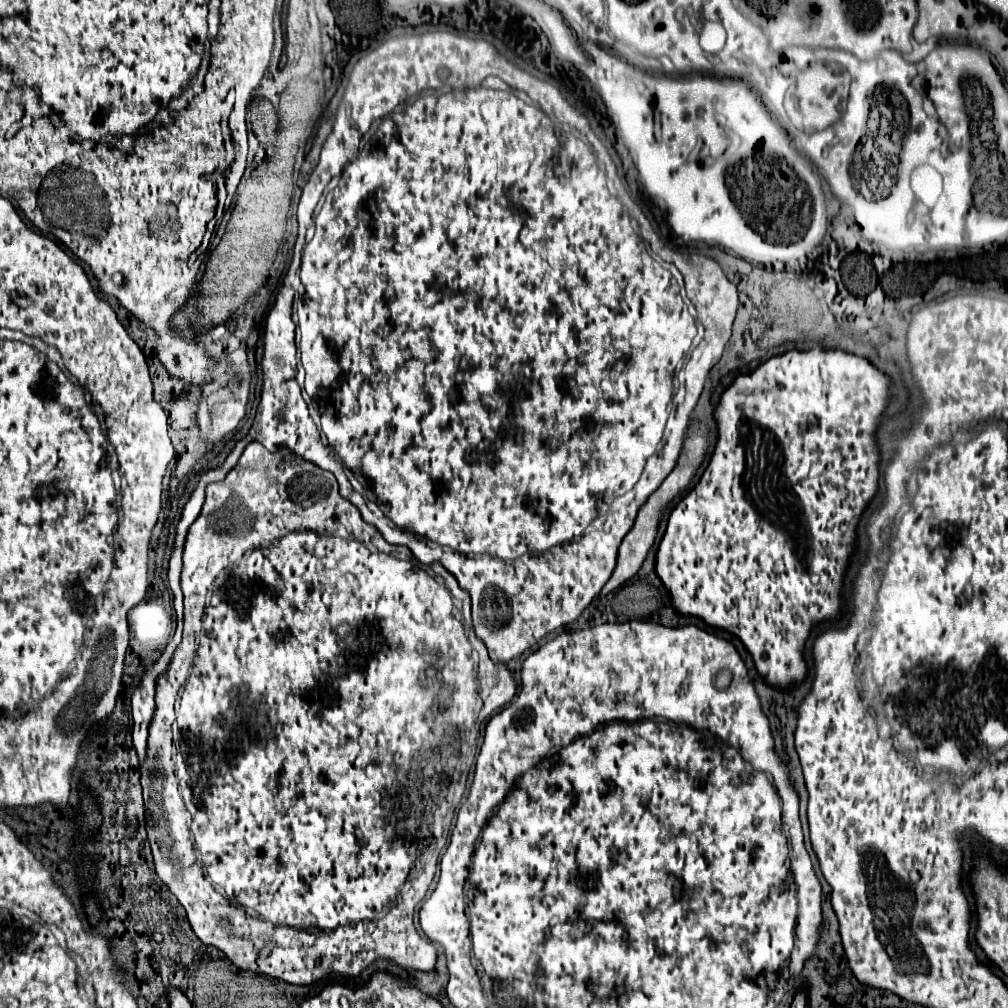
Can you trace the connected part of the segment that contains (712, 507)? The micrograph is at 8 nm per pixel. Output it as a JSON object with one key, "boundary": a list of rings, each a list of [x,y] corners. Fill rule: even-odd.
{"boundary":[[[814,348],[808,352],[798,352],[798,350],[786,352],[782,356],[770,358],[766,364],[758,366],[752,374],[738,376],[732,382],[732,386],[722,394],[722,400],[714,412],[718,422],[718,444],[710,458],[710,464],[700,482],[682,498],[682,502],[678,502],[678,506],[672,510],[668,518],[668,528],[656,554],[656,574],[668,588],[674,608],[680,614],[698,616],[710,626],[718,626],[736,634],[752,654],[758,672],[772,686],[786,688],[788,684],[796,684],[806,676],[802,646],[806,642],[812,624],[838,616],[846,560],[856,550],[856,529],[864,508],[878,490],[878,450],[874,442],[874,430],[880,424],[882,412],[886,408],[888,388],[890,380],[880,370],[876,370],[868,360],[842,350],[822,350],[822,348]],[[676,572],[680,572],[684,580],[676,580]]]}

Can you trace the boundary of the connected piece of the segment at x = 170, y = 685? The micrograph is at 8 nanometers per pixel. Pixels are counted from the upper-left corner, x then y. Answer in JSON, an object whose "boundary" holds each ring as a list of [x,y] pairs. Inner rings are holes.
{"boundary":[[[258,442],[248,444],[248,448],[244,450],[238,466],[228,472],[226,480],[214,482],[214,484],[210,484],[206,488],[204,508],[202,508],[200,518],[188,530],[186,544],[184,544],[184,558],[182,560],[184,560],[184,568],[182,568],[180,584],[182,584],[182,592],[184,592],[184,638],[182,638],[182,642],[180,642],[180,646],[178,646],[178,650],[174,654],[172,664],[168,666],[166,676],[158,678],[158,686],[156,686],[156,714],[154,714],[152,724],[150,724],[150,738],[148,738],[148,760],[144,762],[144,768],[140,768],[140,772],[142,772],[142,790],[144,790],[144,806],[146,806],[146,830],[148,830],[148,842],[152,846],[152,854],[154,854],[156,874],[166,882],[166,886],[170,888],[170,892],[186,908],[188,922],[190,922],[192,930],[196,932],[196,936],[206,946],[214,946],[220,952],[224,952],[226,958],[230,958],[232,964],[236,964],[240,970],[252,970],[256,974],[266,974],[270,978],[278,978],[278,980],[284,980],[288,984],[312,984],[312,982],[322,980],[324,974],[332,974],[332,972],[354,976],[354,974],[360,974],[362,970],[366,970],[366,966],[370,966],[378,958],[396,962],[404,970],[422,970],[422,972],[434,970],[436,948],[434,948],[432,942],[428,942],[426,938],[422,938],[416,932],[414,922],[412,922],[414,908],[426,896],[426,892],[428,892],[428,888],[432,884],[432,878],[434,878],[434,872],[436,872],[438,854],[440,854],[442,846],[448,842],[450,818],[452,818],[448,814],[454,814],[456,806],[460,804],[460,800],[464,796],[464,790],[466,790],[466,778],[468,778],[470,766],[476,760],[474,758],[476,756],[476,744],[472,744],[472,740],[478,741],[480,735],[476,735],[476,720],[472,716],[472,704],[474,704],[476,698],[482,698],[484,704],[482,704],[482,710],[480,710],[480,720],[490,718],[490,714],[496,712],[496,708],[488,708],[488,700],[492,700],[492,692],[496,692],[496,696],[500,696],[500,692],[504,692],[504,688],[508,688],[508,682],[512,682],[512,696],[516,694],[516,682],[514,682],[512,674],[508,672],[506,666],[496,666],[488,658],[486,646],[474,636],[474,632],[468,632],[468,635],[464,632],[462,616],[454,608],[452,596],[448,596],[448,590],[442,584],[438,584],[428,574],[426,568],[420,568],[420,564],[412,556],[412,552],[408,548],[404,548],[404,546],[392,546],[392,544],[388,544],[374,526],[366,524],[360,518],[358,508],[352,502],[348,502],[346,498],[340,496],[338,482],[336,482],[336,478],[334,478],[332,472],[326,472],[326,470],[318,468],[316,464],[310,464],[310,462],[304,462],[304,460],[298,460],[298,458],[294,460],[286,452],[268,452]],[[242,534],[256,534],[258,538],[242,536]],[[478,654],[480,654],[480,696],[477,680]],[[432,686],[436,686],[436,692],[440,690],[442,694],[430,694],[428,690],[432,690]],[[458,742],[462,742],[462,754],[450,754],[456,748]]]}

